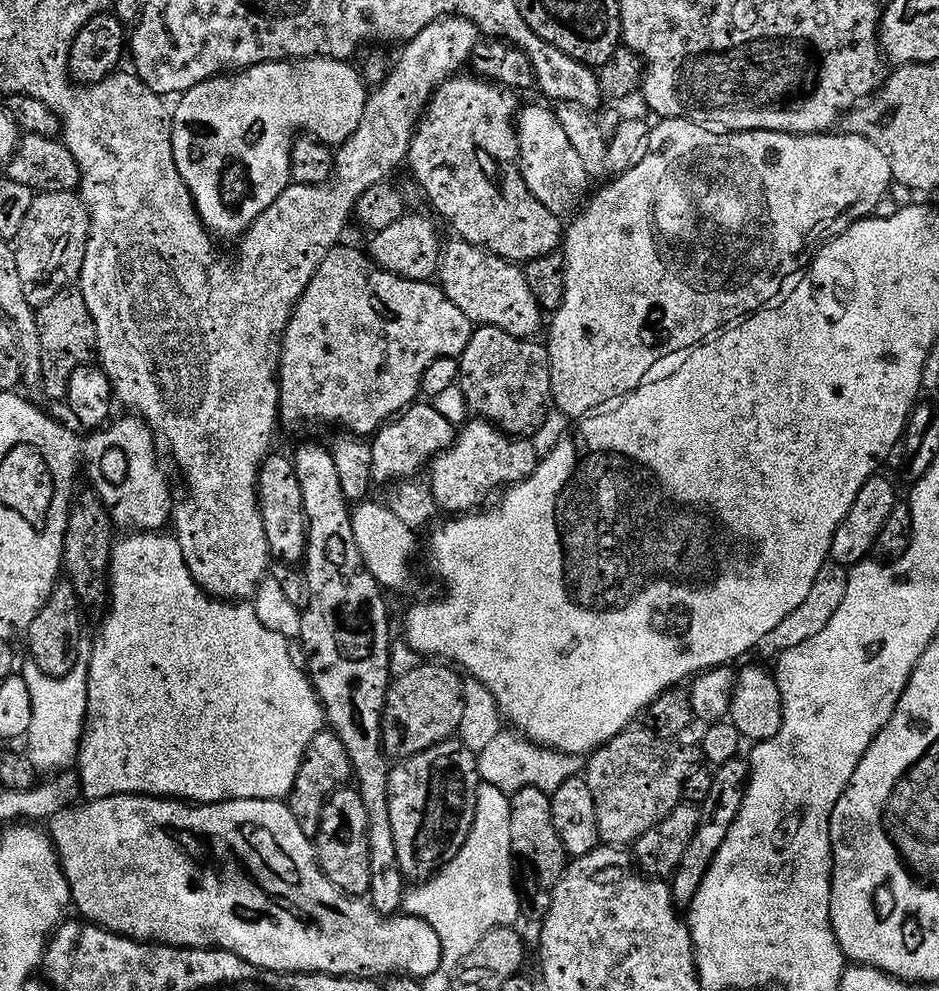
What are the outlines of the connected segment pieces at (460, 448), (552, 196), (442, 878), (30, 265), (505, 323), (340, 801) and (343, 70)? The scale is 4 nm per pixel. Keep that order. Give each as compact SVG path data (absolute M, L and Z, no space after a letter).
M479 418L472 420L465 428L459 431L452 447L447 452L440 453L430 465L432 491L439 509L444 512L456 512L452 514L458 514L461 512L470 512L481 507L486 502L484 500L491 494L492 490L500 487L500 489L503 489L519 485L526 477L532 476L542 459L535 443L531 439L515 437L486 420Z
M532 104L529 108L524 106L519 109L515 125L516 131L519 133L520 170L527 186L529 186L529 190L533 192L534 198L542 202L546 209L552 211L558 217L567 217L567 212L569 214L575 213L585 203L586 197L589 195L590 177L586 172L584 159L579 156L578 151L576 151L563 129L561 117L557 114L555 116L550 109L543 108L540 104Z
M481 783L476 821L466 846L421 888L407 893L403 911L434 926L450 965L463 965L468 955L496 928L515 925L520 916L520 896L516 893L516 864L512 838L512 801L509 793L492 784Z
M41 191L33 199L30 214L18 233L20 241L15 241L14 247L24 291L36 306L51 305L56 295L68 290L63 288L79 281L91 232L92 214L84 197L75 191Z
M461 238L453 239L449 244L447 241L446 247L443 249L442 263L438 273L439 287L444 289L450 302L454 302L454 306L458 306L458 310L462 310L462 314L466 314L466 318L470 318L473 325L501 328L510 334L525 338L539 337L545 327L546 316L540 303L536 301L527 278L524 277L524 268L510 260L504 260L484 248L477 248Z
M355 787L339 788L329 796L319 817L318 851L324 873L350 896L367 897L372 890L371 820L368 806Z
M305 58L303 60L273 60L270 64L256 64L252 68L243 69L235 74L217 76L215 80L207 80L179 97L180 105L172 112L172 145L174 158L178 162L178 170L186 182L192 197L196 202L196 209L204 220L206 228L217 237L236 236L243 237L251 228L252 223L261 216L266 209L274 206L274 202L283 194L288 185L293 183L292 178L292 146L298 136L307 134L314 136L323 144L339 146L352 137L354 130L362 122L362 114L368 105L370 95L369 85L365 77L351 68L348 60L333 60L331 58Z

